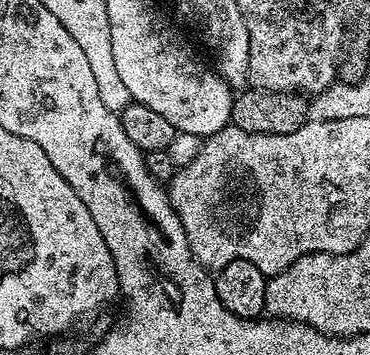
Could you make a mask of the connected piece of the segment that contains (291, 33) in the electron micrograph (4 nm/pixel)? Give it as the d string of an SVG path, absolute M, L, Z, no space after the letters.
M246 24L248 30L248 81L251 89L260 92L293 92L295 94L317 94L330 87L330 64L334 64L334 52L338 52L338 40L342 40L342 24Z

